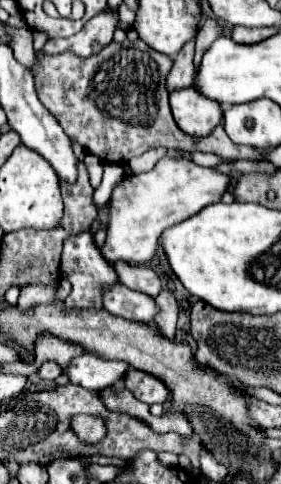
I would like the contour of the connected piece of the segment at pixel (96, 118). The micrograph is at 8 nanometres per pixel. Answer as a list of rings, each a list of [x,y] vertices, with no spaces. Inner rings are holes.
[[[143,40],[123,44],[111,42],[99,54],[89,58],[77,58],[75,54],[57,54],[45,58],[37,52],[39,64],[33,68],[37,80],[37,94],[49,112],[59,120],[61,128],[83,144],[89,154],[95,154],[103,162],[125,164],[133,156],[141,156],[151,148],[179,148],[185,152],[213,152],[223,158],[261,160],[259,150],[233,144],[219,124],[209,136],[195,138],[179,130],[169,108],[167,74],[173,60],[155,52]]]

